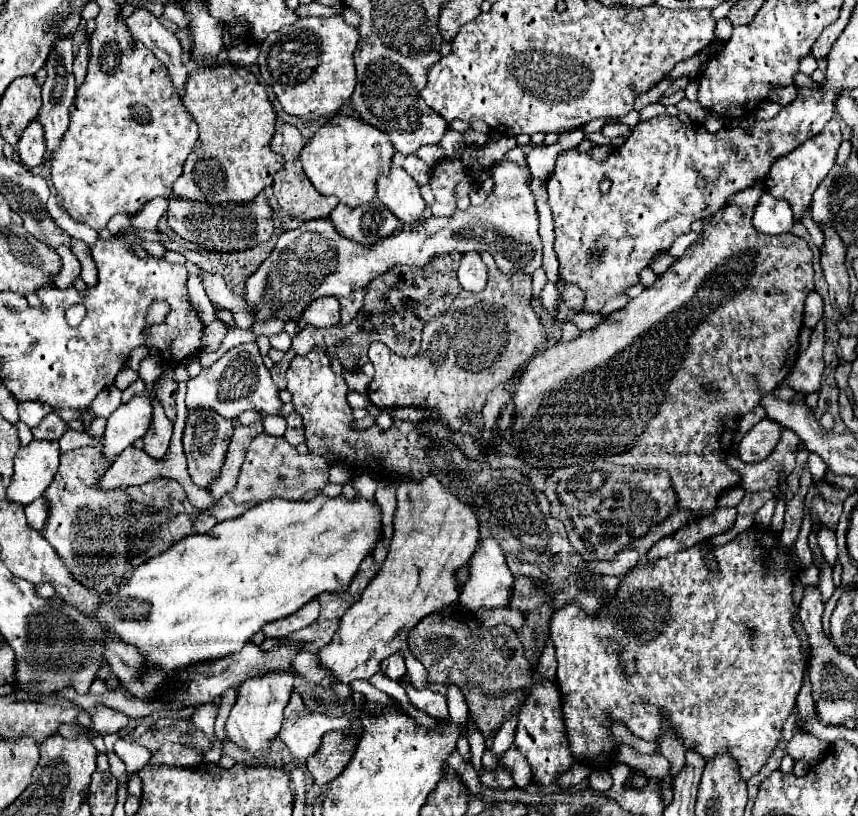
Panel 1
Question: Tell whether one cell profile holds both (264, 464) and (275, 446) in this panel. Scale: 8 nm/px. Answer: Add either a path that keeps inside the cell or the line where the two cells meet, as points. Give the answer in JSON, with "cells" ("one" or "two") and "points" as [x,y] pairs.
{"cells":"one","points":[[275,459]]}

